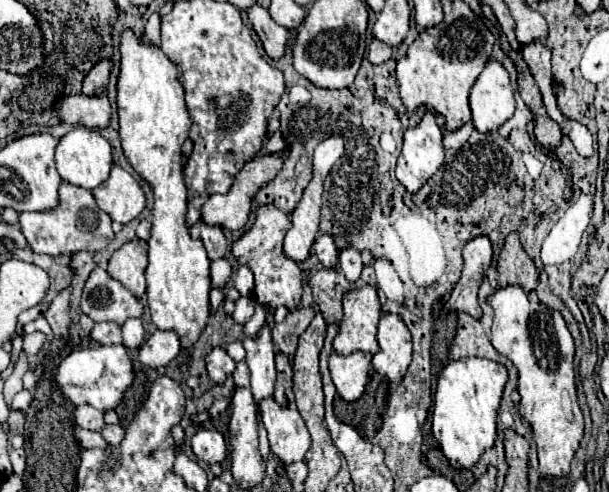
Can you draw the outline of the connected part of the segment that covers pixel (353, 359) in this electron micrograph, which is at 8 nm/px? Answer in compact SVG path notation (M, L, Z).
M354 352L350 356L336 356L332 354L328 360L332 382L346 402L354 402L362 396L366 380L368 380L368 368L370 368L372 354L368 352Z

